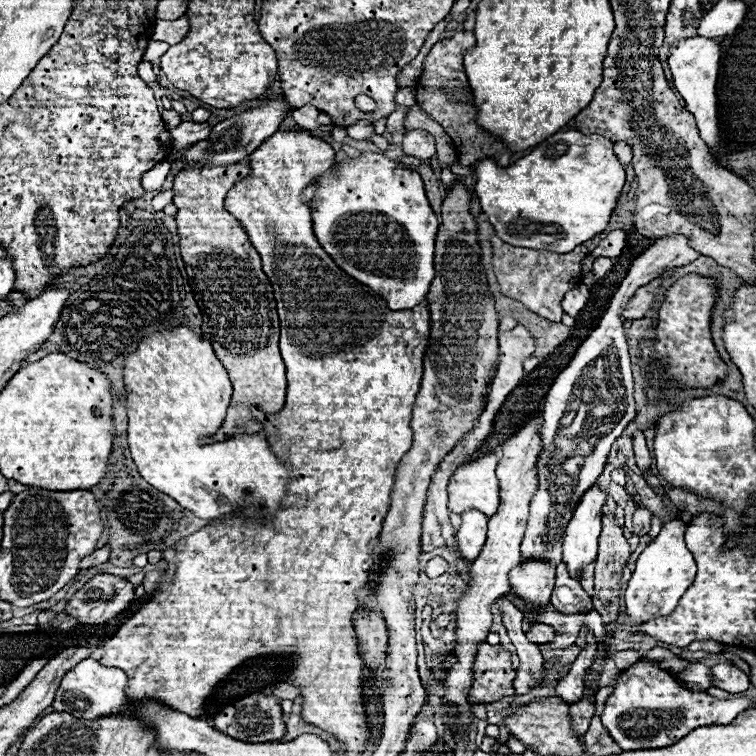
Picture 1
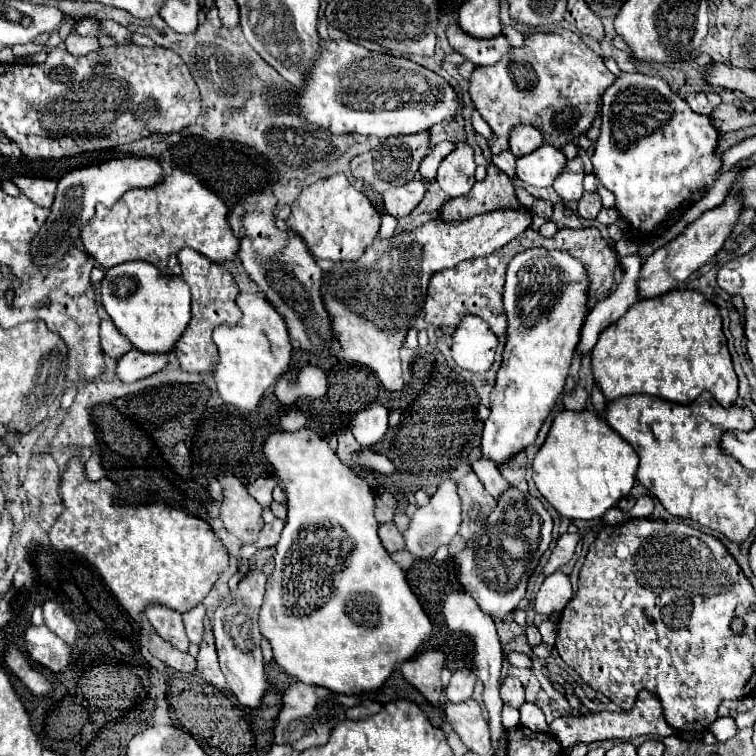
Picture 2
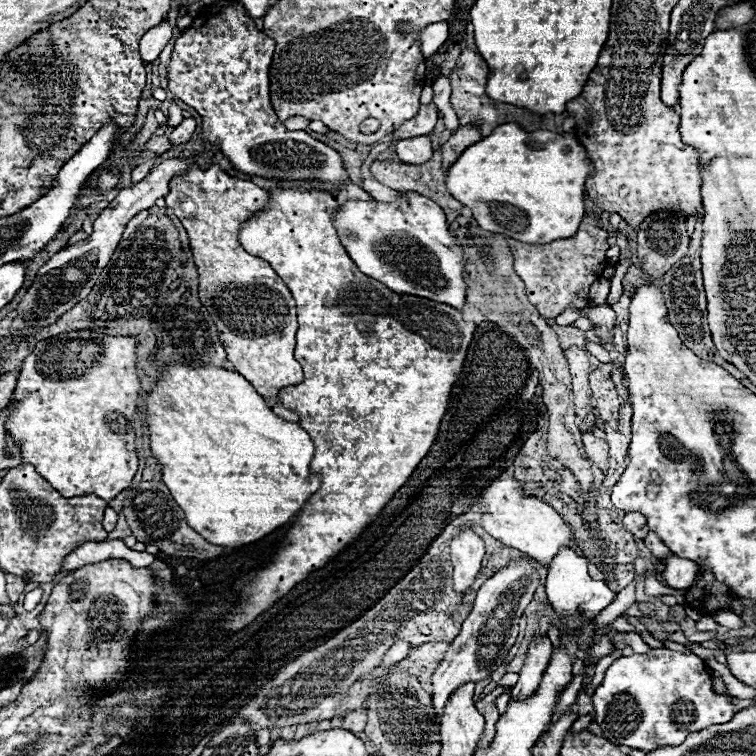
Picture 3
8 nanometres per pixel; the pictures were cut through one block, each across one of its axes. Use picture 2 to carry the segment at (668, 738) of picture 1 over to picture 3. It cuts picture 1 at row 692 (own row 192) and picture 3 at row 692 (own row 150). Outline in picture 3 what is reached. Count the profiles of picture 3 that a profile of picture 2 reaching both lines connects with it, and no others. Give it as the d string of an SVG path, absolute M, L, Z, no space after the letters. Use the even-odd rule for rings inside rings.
M652 648L646 654L630 654L614 660L602 684L594 690L592 704L604 738L636 750L678 746L690 732L724 724L736 714L732 698L712 690L702 658L668 648Z

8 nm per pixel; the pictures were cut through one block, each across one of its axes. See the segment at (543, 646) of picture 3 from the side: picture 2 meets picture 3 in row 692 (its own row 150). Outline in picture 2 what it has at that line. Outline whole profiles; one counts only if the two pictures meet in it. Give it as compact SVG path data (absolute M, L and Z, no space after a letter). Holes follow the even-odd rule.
M518 124L510 132L510 152L514 156L524 156L528 152L534 152L542 144L544 144L542 134L536 128L532 128L532 126Z

